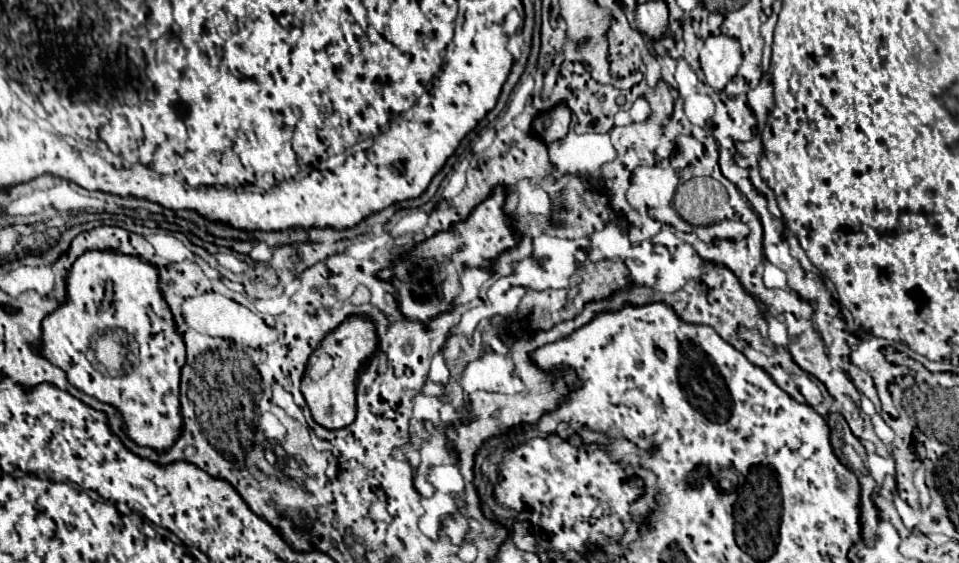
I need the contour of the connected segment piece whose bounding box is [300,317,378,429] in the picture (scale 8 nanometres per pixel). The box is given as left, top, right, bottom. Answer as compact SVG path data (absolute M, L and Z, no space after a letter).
M350 317L346 319L336 331L332 331L320 345L320 349L316 351L318 353L328 353L334 361L332 369L312 381L310 377L304 377L302 379L302 395L306 399L306 405L312 413L312 419L314 423L326 427L326 429L342 429L346 425L350 425L356 417L356 377L358 377L358 371L360 367L370 359L370 355L376 351L376 331L374 331L374 323L364 319L364 317Z

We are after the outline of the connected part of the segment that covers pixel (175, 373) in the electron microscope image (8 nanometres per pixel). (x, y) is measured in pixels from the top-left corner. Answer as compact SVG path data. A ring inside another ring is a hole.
M86 251L78 257L68 275L68 301L50 313L42 323L42 355L50 363L64 369L68 381L76 389L100 399L102 403L114 405L126 421L124 431L138 445L164 451L182 431L178 389L180 369L186 363L186 347L182 337L176 333L172 313L158 289L158 269L154 265L138 257L116 255L112 251ZM114 327L118 327L118 333L110 335L120 337L108 337L108 329Z

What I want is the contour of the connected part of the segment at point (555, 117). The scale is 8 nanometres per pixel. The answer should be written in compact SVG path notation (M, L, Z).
M558 105L554 111L550 111L546 115L548 123L538 123L536 129L538 133L542 133L544 141L548 145L552 145L556 139L562 139L568 133L570 127L570 111L566 105Z

